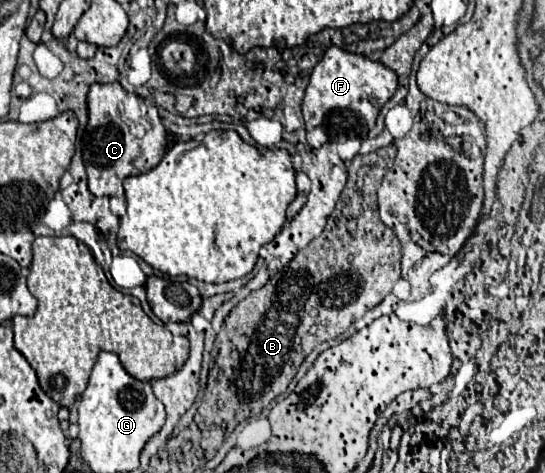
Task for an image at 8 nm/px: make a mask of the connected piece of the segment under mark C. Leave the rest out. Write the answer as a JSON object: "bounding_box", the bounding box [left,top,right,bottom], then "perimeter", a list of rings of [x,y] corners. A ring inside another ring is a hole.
{"bounding_box":[83,81,167,197],"perimeter":[[[119,81],[113,83],[93,83],[87,95],[89,121],[83,135],[83,161],[89,177],[89,191],[97,197],[121,197],[123,179],[151,171],[167,151],[167,131],[161,123],[155,105],[147,105],[137,93],[129,93]],[[125,115],[129,121],[137,121],[145,127],[143,137],[135,137],[129,125],[121,119]]]}

